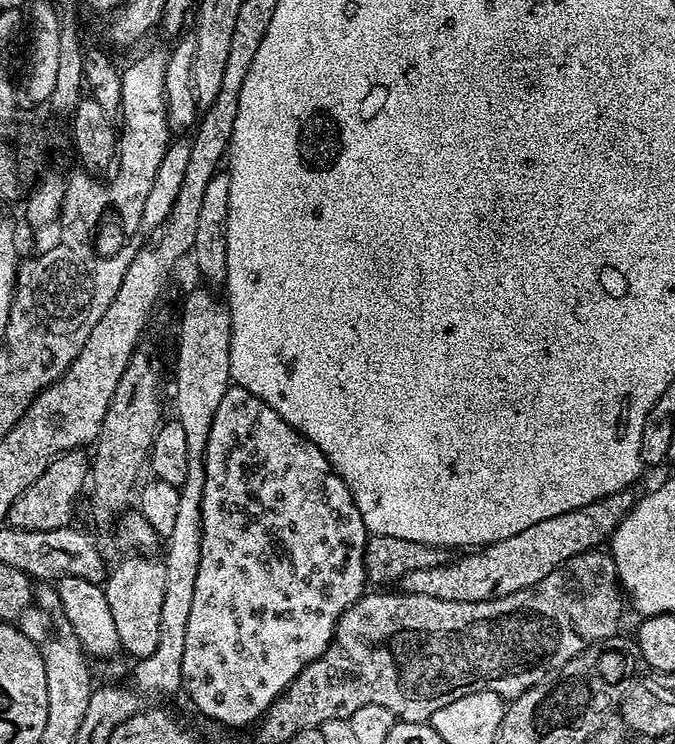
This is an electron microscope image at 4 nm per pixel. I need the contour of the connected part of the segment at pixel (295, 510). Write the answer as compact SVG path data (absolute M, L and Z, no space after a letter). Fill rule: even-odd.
M235 386L229 387L228 393L222 398L222 402L218 406L218 410L214 414L214 422L210 426L210 438L208 445L204 451L204 497L202 498L202 542L200 543L200 565L198 566L198 576L194 578L194 598L190 602L190 618L186 622L186 650L182 654L182 688L192 699L192 704L204 716L209 716L212 720L217 720L220 724L225 724L228 728L244 728L247 724L255 725L257 721L263 717L268 711L268 707L277 700L286 689L288 684L294 677L299 674L303 668L310 662L317 660L326 650L326 646L332 641L332 635L336 629L336 621L342 618L342 614L352 604L356 603L366 592L366 577L364 575L364 547L368 541L370 533L364 527L362 522L362 514L358 510L358 506L354 502L352 492L346 486L346 482L332 468L332 463L326 458L326 454L322 454L322 450L318 450L318 446L314 446L314 442L310 442L298 430L294 430L294 426L290 426L286 421L278 415L274 410L270 410L270 406L266 406L258 398L254 398L254 394L250 394L244 388Z

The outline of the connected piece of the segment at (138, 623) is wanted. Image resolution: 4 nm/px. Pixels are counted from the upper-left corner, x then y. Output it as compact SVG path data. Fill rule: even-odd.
M128 554L117 568L111 569L103 585L106 602L110 602L110 615L114 617L114 626L118 630L120 647L126 653L143 658L154 654L158 647L158 622L162 622L162 598L166 598L166 570L159 559L149 558L144 554Z

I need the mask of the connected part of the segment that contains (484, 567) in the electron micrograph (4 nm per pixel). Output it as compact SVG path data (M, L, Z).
M631 491L616 492L601 500L595 500L584 508L574 512L548 518L530 526L514 538L506 538L497 544L485 544L479 550L469 551L461 560L449 559L447 564L430 566L430 570L414 570L406 574L402 581L403 591L410 596L434 598L448 606L458 604L477 604L483 600L497 600L515 592L526 590L546 574L558 570L570 558L583 552L599 549L600 544L609 539L615 532L620 520L632 508L634 496Z

